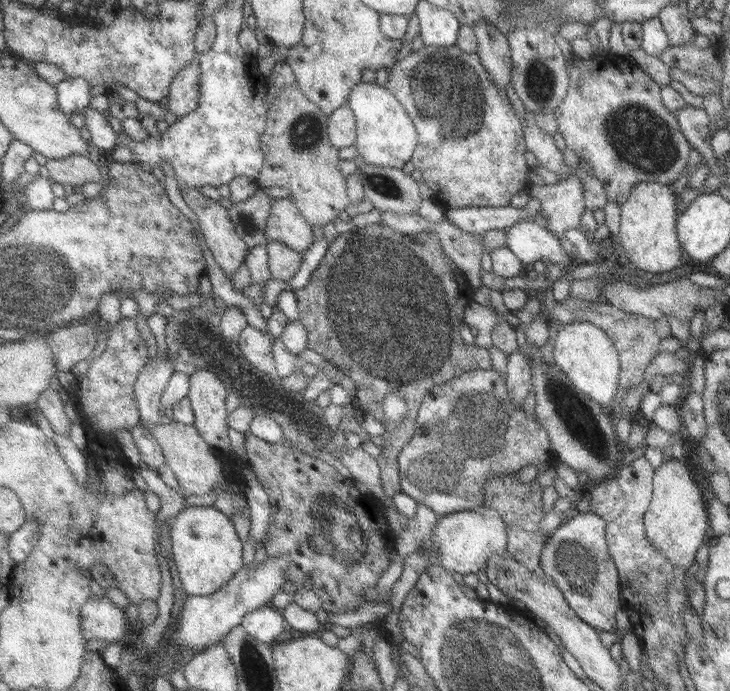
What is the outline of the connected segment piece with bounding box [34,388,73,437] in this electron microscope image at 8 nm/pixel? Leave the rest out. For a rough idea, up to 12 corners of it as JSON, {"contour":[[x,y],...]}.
{"contour":[[49,388],[34,407],[57,435],[69,437],[62,392]]}

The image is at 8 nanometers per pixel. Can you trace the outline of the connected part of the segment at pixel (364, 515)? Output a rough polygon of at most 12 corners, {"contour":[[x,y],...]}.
{"contour":[[249,432],[267,559],[357,612],[396,549],[379,500]]}

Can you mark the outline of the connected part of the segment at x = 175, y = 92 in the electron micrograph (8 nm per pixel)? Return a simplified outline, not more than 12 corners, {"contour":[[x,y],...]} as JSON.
{"contour":[[196,58],[170,86],[178,119],[197,110],[201,68]]}

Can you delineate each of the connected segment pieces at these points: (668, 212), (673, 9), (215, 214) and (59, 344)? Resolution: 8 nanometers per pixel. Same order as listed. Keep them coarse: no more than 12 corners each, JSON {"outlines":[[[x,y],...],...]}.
{"outlines":[[[639,182],[619,205],[619,246],[647,276],[681,265],[678,197]],[[685,1],[657,16],[670,46],[692,42]],[[181,191],[197,216],[214,260],[231,279],[251,249],[229,210],[201,195]],[[79,321],[48,333],[61,372],[89,358],[94,326]]]}

